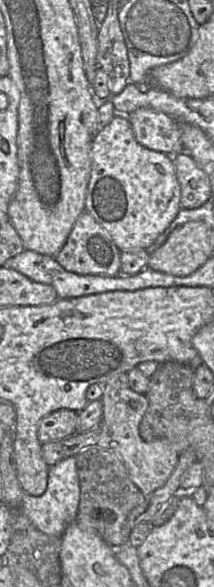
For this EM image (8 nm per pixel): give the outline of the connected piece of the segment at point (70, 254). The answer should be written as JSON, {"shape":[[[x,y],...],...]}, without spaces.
{"shape":[[[85,210],[76,220],[61,251],[55,260],[67,271],[79,275],[114,277],[121,272],[121,251],[107,231]]]}

